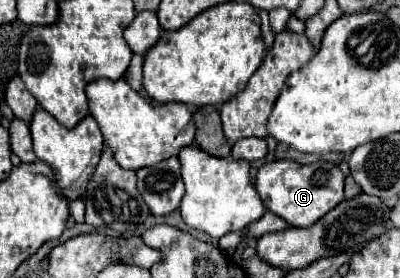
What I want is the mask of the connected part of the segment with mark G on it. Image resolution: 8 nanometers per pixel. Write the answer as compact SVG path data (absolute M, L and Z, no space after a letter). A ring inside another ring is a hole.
M272 161L258 169L256 191L268 211L282 217L292 227L310 227L340 201L344 201L344 175L332 161L300 165L296 161Z

